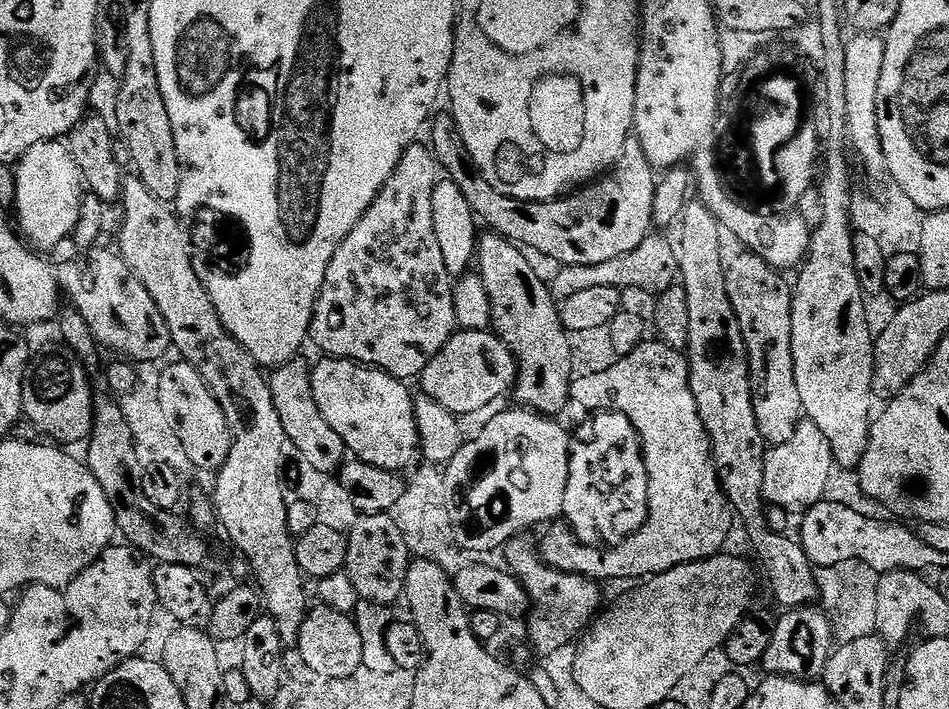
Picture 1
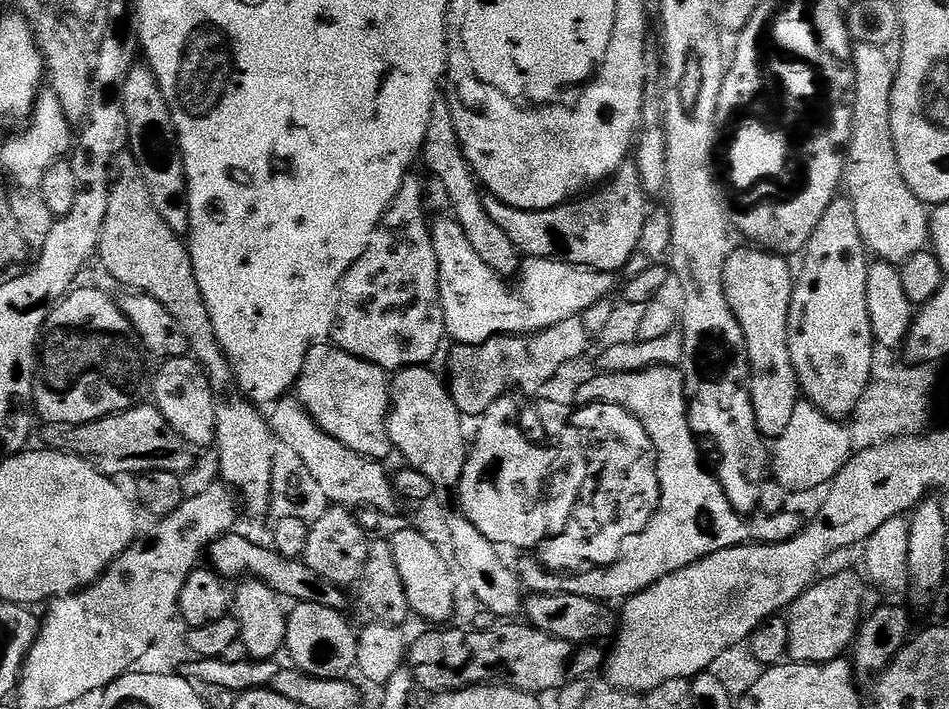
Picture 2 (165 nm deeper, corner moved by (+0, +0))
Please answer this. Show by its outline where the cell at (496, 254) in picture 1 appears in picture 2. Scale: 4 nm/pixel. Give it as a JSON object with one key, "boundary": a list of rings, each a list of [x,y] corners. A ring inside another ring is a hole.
{"boundary":[[[436,99],[434,110],[430,110],[430,126],[426,126],[422,160],[428,163],[429,170],[440,179],[440,184],[448,195],[448,204],[452,207],[451,215],[462,226],[466,238],[470,238],[470,246],[474,246],[478,258],[482,258],[482,262],[486,262],[490,270],[500,273],[501,276],[515,277],[520,271],[522,254],[516,249],[514,242],[506,238],[506,233],[491,220],[490,214],[486,214],[484,196],[478,187],[476,173],[472,171],[464,157],[464,151],[460,149],[460,139],[454,130],[454,118],[447,99]]]}

